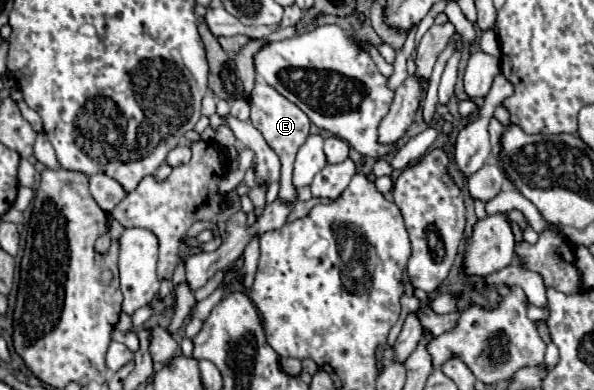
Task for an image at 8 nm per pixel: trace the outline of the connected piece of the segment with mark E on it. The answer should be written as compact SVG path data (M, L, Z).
M257 81L255 89L253 89L251 97L249 97L249 103L251 103L251 123L257 129L261 129L265 141L269 141L271 149L281 159L281 189L279 189L279 197L285 199L285 201L297 201L295 187L293 187L293 181L291 181L291 177L293 177L291 175L293 173L293 161L295 161L295 155L297 155L299 147L305 143L305 137L309 137L311 121L295 103L285 99L281 93L277 93L265 81Z

